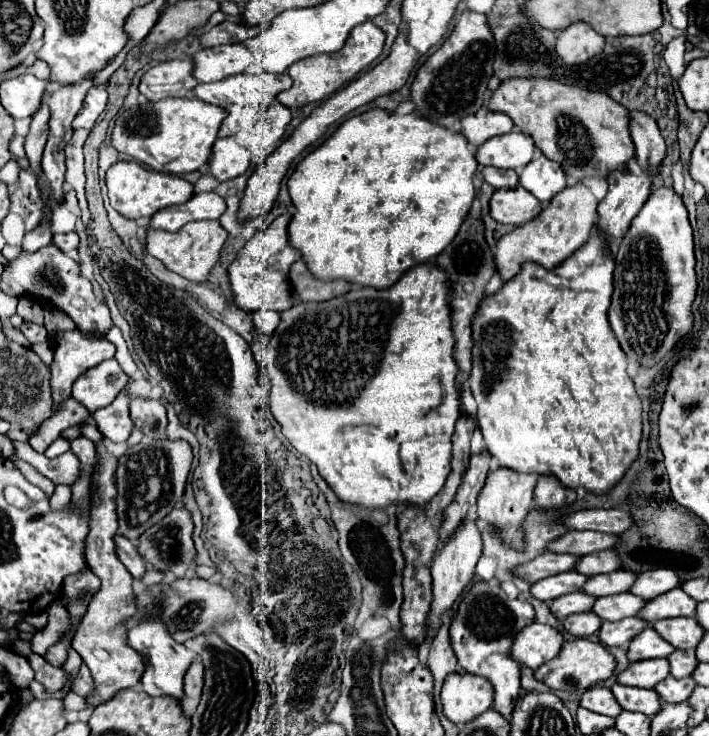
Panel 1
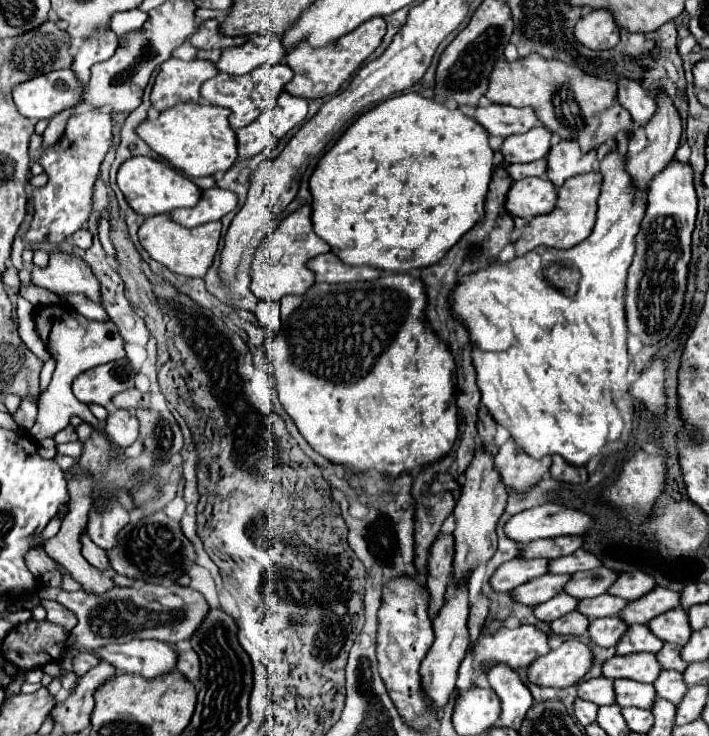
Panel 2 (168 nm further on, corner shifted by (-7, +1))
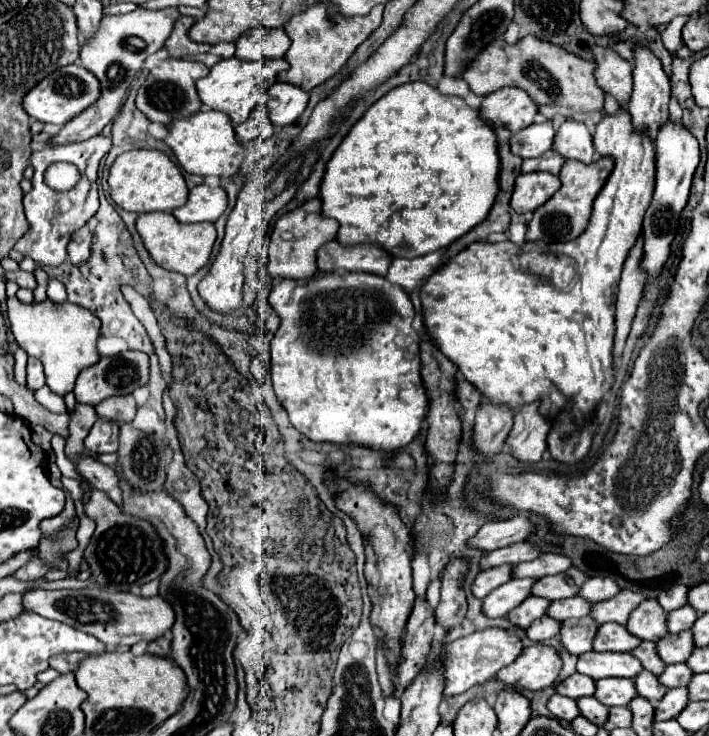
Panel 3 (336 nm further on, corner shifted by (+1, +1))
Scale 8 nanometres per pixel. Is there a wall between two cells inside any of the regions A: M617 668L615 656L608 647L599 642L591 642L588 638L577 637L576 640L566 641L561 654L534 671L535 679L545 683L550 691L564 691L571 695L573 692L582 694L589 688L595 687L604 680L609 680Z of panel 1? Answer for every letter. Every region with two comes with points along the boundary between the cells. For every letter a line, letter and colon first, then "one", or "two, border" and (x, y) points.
A: one

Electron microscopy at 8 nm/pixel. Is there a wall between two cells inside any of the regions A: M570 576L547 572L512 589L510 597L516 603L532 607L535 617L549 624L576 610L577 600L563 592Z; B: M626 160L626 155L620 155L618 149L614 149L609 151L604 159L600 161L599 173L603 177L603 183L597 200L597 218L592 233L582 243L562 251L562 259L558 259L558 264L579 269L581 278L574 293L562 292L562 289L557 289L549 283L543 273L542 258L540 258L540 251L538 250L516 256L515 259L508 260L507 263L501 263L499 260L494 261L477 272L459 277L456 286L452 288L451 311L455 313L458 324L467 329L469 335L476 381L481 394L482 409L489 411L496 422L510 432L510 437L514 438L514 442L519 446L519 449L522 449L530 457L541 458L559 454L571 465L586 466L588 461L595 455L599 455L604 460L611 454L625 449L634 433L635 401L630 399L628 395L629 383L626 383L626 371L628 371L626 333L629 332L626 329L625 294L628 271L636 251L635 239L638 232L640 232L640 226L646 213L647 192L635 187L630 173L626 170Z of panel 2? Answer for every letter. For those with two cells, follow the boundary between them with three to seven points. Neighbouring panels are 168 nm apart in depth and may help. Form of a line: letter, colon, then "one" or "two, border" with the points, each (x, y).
A: two, border (562, 592), (557, 592), (547, 600), (539, 602), (533, 608)
B: one

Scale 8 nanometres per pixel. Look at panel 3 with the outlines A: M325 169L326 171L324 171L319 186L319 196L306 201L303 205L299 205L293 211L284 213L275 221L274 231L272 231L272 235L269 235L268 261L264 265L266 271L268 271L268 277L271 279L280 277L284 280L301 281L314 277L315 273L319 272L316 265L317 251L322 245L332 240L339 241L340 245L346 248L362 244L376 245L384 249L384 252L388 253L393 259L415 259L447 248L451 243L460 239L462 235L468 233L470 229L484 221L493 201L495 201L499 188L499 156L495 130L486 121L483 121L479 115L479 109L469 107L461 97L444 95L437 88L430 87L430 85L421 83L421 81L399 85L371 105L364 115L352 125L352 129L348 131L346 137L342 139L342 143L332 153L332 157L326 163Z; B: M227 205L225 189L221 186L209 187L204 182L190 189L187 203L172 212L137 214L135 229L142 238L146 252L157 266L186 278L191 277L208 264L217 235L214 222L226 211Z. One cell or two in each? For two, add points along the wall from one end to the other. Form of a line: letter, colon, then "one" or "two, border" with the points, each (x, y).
A: two, border (319, 196), (319, 213), (324, 217), (332, 217), (338, 224), (335, 239)
B: two, border (172, 212), (171, 214), (180, 222), (213, 222)

